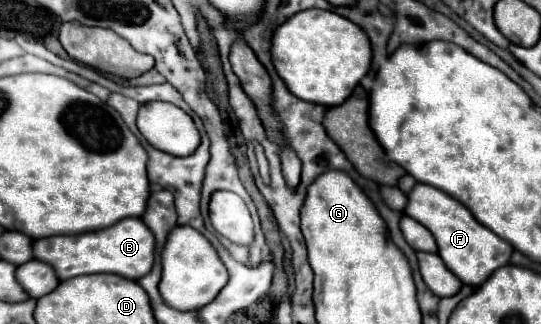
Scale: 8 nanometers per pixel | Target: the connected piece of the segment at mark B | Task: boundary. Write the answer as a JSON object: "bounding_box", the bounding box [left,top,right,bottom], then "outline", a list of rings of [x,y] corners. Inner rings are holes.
{"bounding_box":[34,219,156,281],"outline":[[[122,219],[112,227],[90,231],[82,235],[58,235],[34,241],[34,257],[52,265],[60,277],[60,281],[78,277],[78,275],[92,275],[92,273],[116,273],[126,279],[138,281],[144,277],[154,265],[154,249],[156,239],[154,233],[142,223],[142,219]]]}

